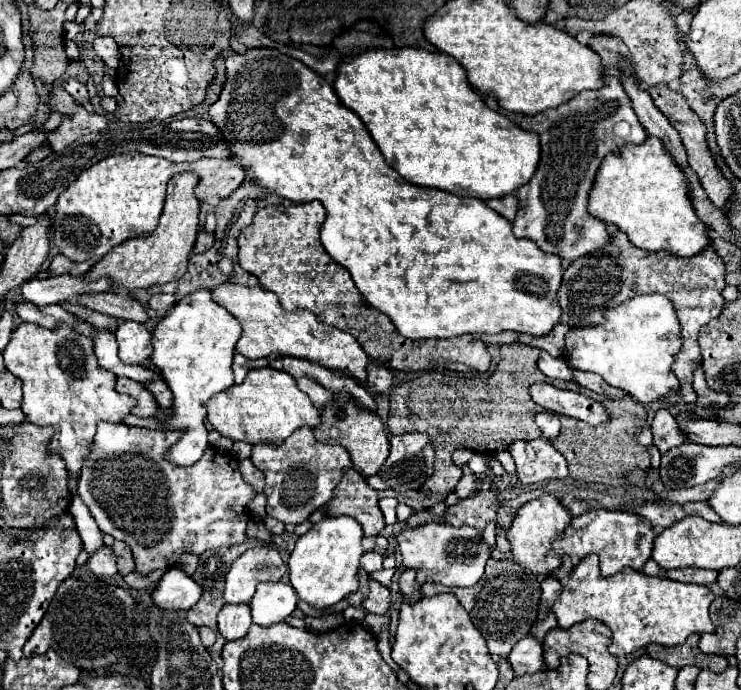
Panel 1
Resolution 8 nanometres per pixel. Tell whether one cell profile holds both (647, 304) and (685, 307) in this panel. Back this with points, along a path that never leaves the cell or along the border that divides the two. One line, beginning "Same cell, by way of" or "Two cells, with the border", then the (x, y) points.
Two cells, with the border (608, 310), (641, 294), (665, 295), (674, 306), (678, 321), (680, 322), (681, 347)

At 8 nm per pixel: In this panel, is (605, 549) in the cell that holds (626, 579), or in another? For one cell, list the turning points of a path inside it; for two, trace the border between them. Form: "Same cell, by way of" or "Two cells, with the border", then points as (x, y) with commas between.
Two cells, with the border (575, 564), (584, 559), (584, 557), (595, 555), (599, 560), (599, 570), (603, 578), (611, 577), (625, 568), (636, 571), (641, 570)

